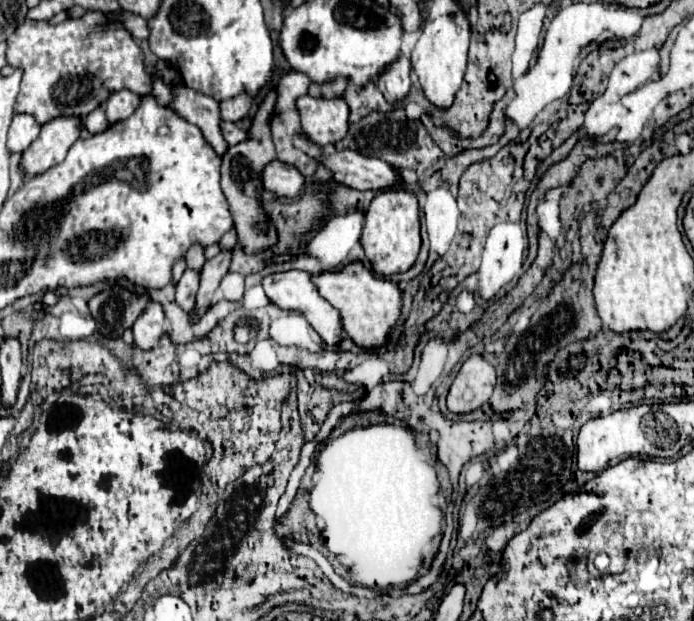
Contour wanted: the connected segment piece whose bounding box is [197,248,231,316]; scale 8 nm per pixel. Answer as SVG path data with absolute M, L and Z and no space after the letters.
M221 250L215 258L207 260L203 270L201 270L201 286L199 286L199 292L197 292L197 316L201 316L207 306L213 302L213 294L221 282L221 278L229 272L229 266L231 266L231 250Z

